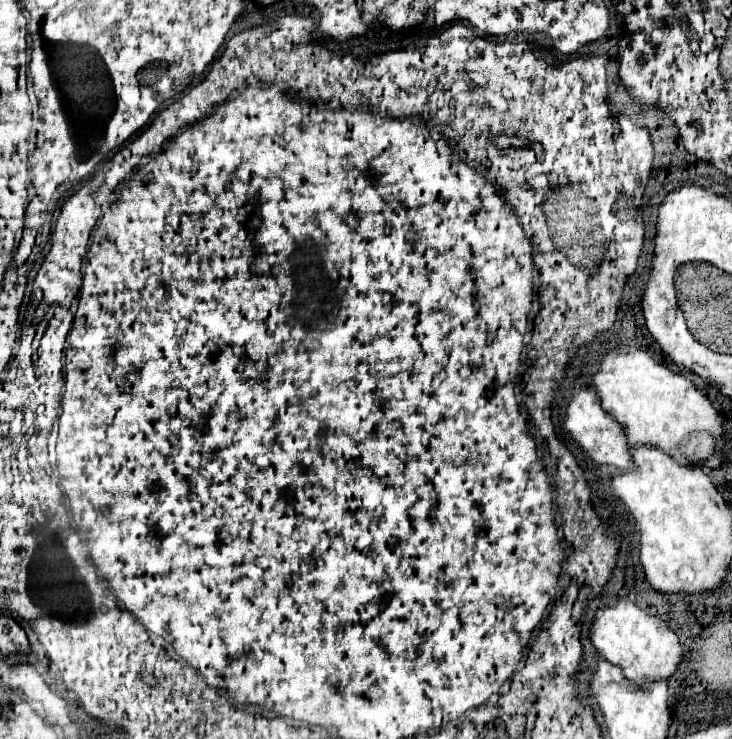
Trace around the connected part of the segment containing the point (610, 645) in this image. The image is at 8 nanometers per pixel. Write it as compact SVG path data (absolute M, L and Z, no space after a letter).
M620 599L620 603L604 605L596 611L590 641L596 651L614 665L620 665L624 675L634 683L648 683L650 679L668 679L682 659L678 637L666 627L660 617L644 613L636 603Z

